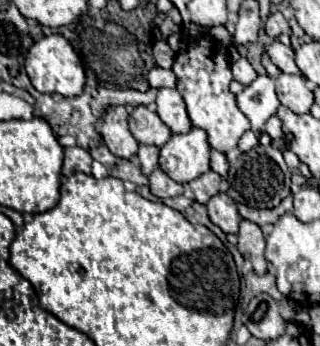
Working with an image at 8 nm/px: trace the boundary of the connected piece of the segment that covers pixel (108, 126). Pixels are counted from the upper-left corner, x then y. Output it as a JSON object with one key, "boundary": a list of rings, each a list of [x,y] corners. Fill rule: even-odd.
{"boundary":[[[110,107],[102,119],[100,135],[108,149],[122,159],[130,159],[138,151],[138,141],[128,129],[128,111],[124,107]]]}

